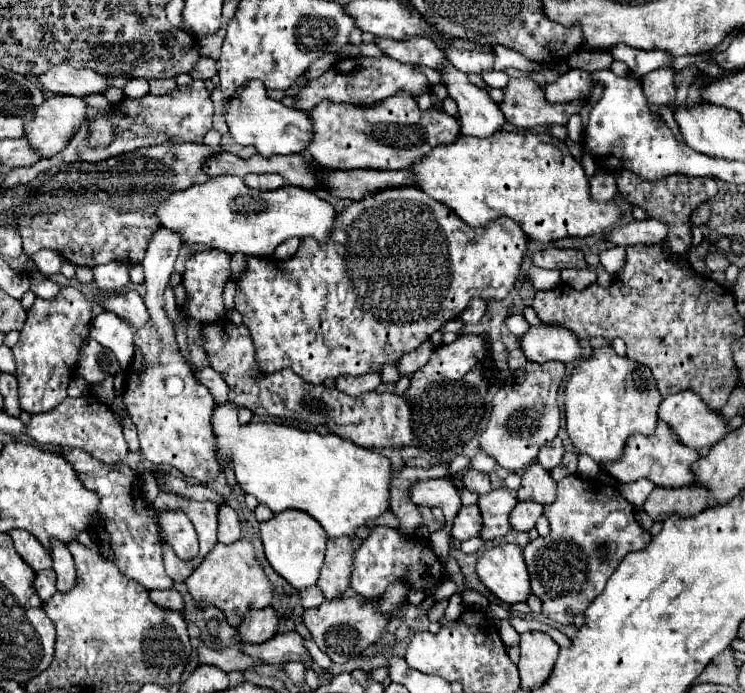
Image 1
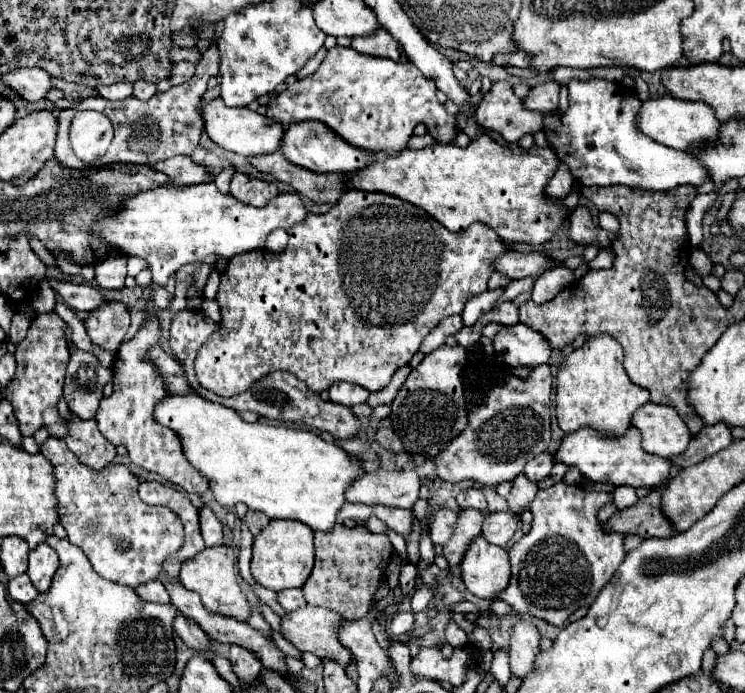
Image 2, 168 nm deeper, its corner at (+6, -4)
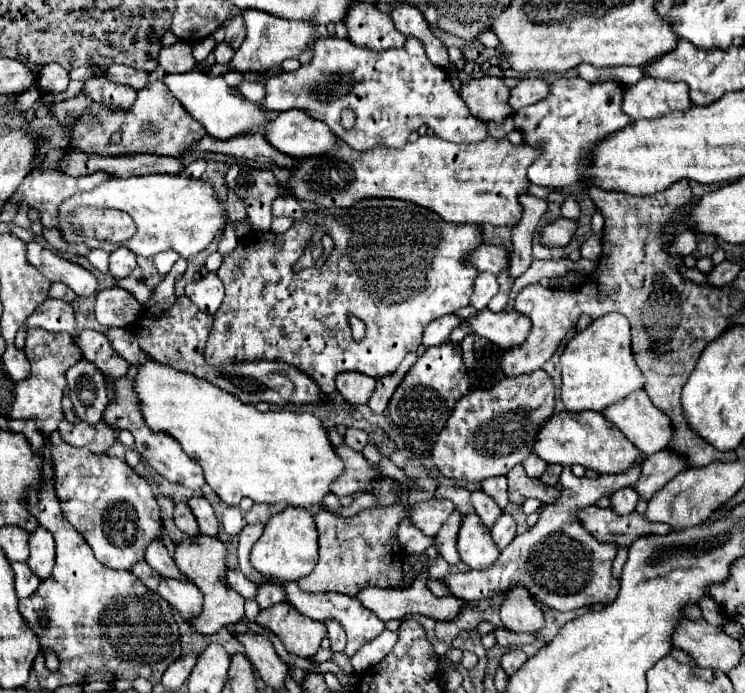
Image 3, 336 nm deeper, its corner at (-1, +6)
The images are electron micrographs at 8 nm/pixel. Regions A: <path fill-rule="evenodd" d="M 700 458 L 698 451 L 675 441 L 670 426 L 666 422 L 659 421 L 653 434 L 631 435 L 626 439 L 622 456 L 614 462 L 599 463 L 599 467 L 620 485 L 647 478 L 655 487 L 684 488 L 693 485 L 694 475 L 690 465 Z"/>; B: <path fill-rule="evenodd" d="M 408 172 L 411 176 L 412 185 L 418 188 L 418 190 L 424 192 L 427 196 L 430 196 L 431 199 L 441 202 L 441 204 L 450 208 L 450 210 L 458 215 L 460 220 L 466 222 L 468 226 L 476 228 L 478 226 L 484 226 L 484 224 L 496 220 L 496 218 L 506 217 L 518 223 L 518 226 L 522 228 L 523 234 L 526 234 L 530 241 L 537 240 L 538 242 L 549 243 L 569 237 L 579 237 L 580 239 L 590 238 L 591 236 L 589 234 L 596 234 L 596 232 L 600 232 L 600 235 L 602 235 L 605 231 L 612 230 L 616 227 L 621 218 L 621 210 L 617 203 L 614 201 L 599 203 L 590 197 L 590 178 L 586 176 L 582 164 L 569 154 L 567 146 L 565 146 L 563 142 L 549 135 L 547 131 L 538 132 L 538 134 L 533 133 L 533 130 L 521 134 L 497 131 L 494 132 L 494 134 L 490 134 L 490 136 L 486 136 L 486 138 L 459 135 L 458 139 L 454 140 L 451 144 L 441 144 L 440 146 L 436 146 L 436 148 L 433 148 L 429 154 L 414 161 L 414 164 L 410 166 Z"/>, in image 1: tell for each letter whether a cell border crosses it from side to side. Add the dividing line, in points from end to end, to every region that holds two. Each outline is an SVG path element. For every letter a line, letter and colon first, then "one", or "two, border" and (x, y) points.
A: one
B: one

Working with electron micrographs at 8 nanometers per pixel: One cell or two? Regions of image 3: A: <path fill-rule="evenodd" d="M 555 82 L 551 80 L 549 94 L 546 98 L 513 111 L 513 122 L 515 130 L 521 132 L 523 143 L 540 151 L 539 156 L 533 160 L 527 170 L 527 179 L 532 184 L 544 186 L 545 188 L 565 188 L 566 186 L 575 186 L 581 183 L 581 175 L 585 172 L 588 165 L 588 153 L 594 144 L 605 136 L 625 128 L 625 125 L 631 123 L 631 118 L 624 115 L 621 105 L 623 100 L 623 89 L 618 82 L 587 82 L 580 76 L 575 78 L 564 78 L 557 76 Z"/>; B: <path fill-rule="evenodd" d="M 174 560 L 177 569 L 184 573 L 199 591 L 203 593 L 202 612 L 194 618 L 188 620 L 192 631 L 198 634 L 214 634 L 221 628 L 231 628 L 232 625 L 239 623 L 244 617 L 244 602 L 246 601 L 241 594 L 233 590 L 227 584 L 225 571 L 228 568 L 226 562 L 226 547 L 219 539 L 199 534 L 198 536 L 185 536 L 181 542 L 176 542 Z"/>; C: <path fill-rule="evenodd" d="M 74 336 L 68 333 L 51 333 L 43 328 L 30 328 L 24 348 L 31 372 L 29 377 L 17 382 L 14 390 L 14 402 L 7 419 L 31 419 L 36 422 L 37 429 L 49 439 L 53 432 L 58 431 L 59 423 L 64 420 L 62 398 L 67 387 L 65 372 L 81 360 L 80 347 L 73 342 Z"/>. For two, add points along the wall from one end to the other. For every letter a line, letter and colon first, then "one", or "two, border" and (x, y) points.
A: one
B: one
C: one

